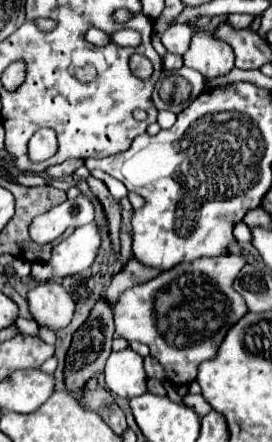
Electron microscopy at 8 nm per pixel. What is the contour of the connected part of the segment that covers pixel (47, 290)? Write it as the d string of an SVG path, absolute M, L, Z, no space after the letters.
M48 280L42 284L36 284L28 292L30 312L38 324L50 326L54 330L64 328L74 314L74 298L68 294L60 280Z

